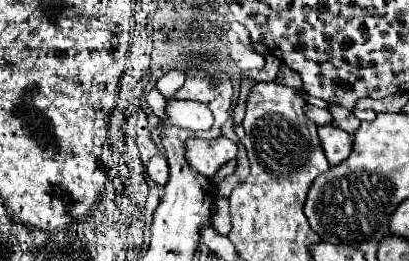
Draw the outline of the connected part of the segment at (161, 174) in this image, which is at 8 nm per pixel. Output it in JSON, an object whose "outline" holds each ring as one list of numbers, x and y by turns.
{"outline":[[155,155,155,157,149,161,149,165,147,165,147,173,149,173,149,177,151,177,155,183,163,185,163,183,167,181,167,177,169,177,167,159,165,159,163,155]]}

